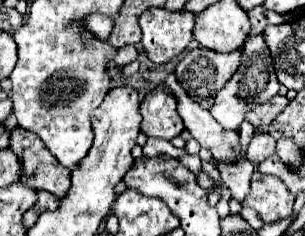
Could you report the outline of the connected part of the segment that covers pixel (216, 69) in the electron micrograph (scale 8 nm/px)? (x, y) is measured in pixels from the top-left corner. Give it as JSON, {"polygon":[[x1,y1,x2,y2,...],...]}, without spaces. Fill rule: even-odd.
{"polygon":[[207,48,191,50,179,62,175,76,193,102,197,102,205,110,211,110,215,94,239,68,239,52,241,50,219,54]]}

